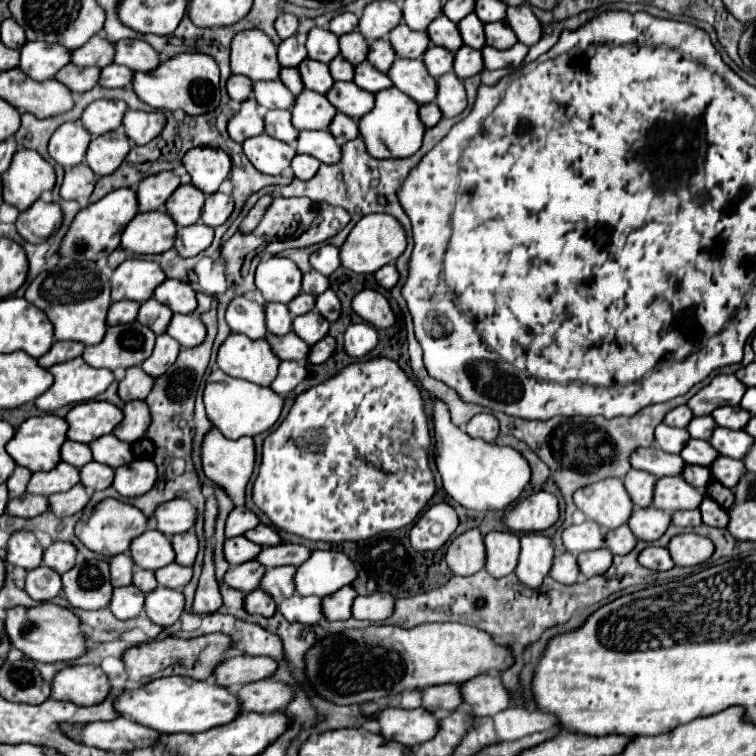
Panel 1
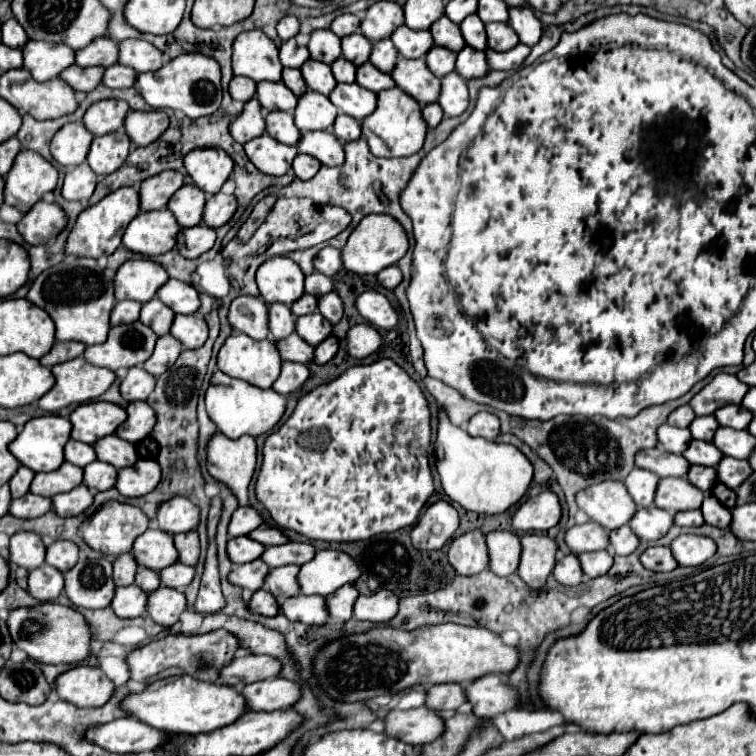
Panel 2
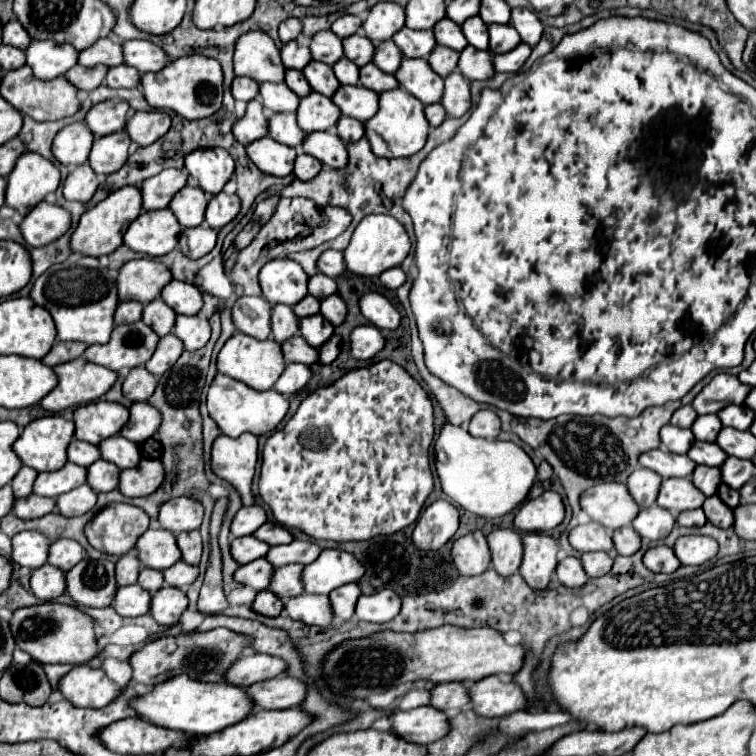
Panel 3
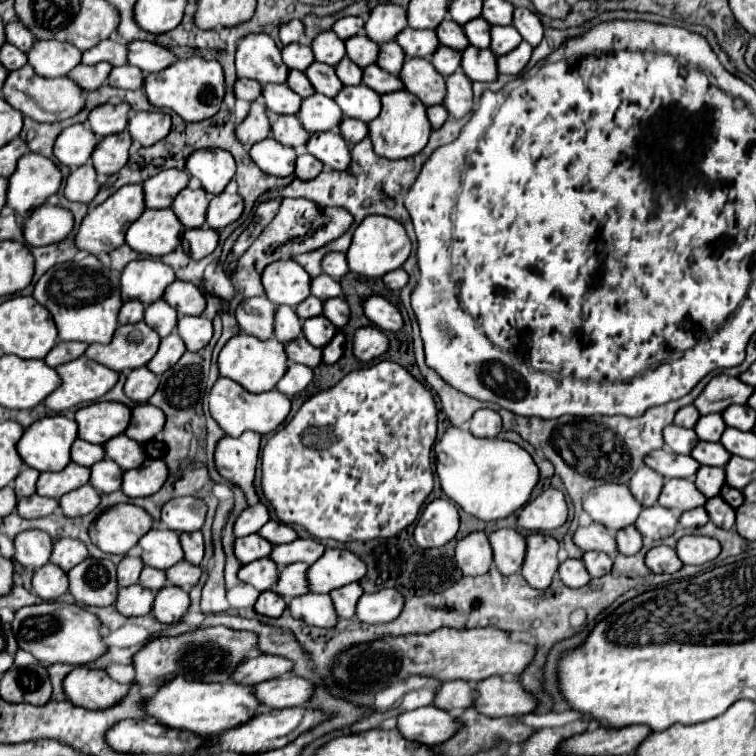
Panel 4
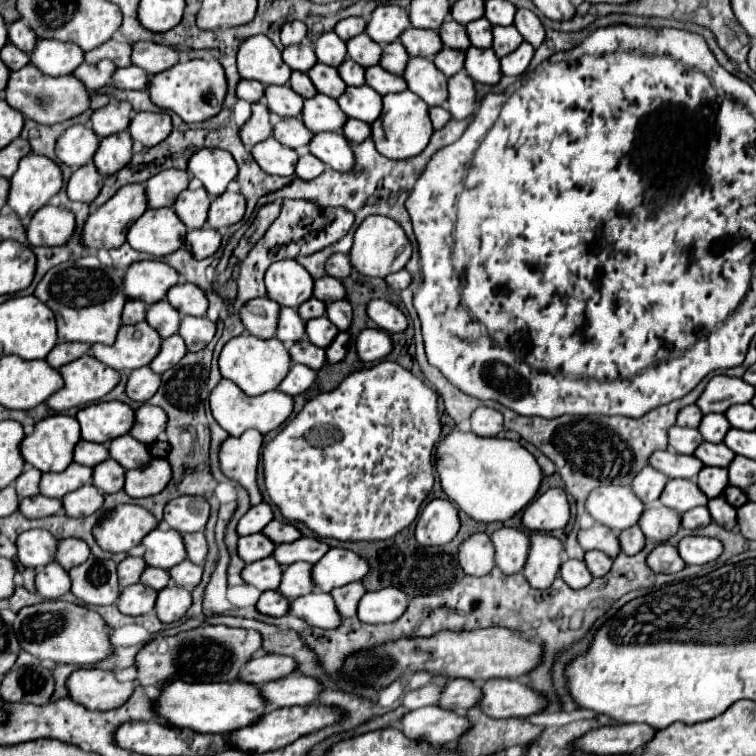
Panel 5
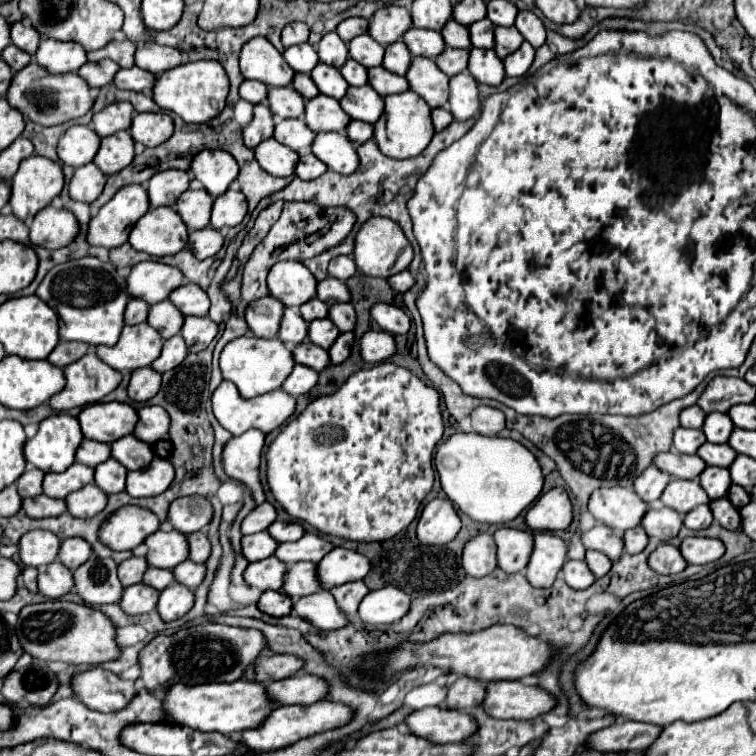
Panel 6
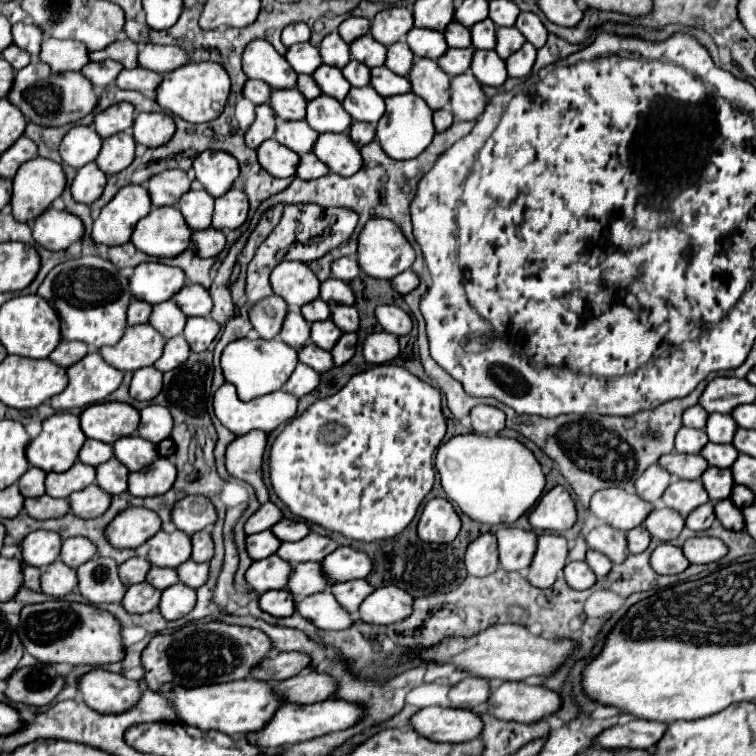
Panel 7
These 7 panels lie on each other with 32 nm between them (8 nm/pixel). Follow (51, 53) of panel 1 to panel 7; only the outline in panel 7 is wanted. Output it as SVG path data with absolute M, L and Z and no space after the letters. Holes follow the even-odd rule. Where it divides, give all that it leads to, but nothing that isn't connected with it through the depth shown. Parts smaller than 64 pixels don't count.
M46 38L42 42L40 60L50 64L54 72L80 70L90 62L88 48L84 44L78 44L76 40L54 40L54 38Z

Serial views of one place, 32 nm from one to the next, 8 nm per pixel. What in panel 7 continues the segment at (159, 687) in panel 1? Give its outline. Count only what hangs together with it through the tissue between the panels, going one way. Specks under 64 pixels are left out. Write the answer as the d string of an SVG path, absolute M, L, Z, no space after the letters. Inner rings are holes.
M234 680L234 682L224 682L224 684L208 684L208 686L198 686L198 688L174 688L174 710L178 714L178 720L192 724L202 730L218 730L230 736L238 734L250 734L250 732L260 732L274 716L274 710L278 710L284 704L284 698L272 690L272 686L264 680Z

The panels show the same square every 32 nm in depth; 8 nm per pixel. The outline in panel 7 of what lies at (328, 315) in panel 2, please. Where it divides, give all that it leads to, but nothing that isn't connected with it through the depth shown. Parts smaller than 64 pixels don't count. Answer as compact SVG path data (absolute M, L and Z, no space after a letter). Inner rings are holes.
M336 306L332 308L332 322L342 328L342 332L356 332L360 326L360 316L354 306Z

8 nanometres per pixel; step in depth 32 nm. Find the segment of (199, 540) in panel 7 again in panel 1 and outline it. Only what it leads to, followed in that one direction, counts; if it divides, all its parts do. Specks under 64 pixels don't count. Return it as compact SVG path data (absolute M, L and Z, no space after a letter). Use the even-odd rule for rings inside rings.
M194 530L172 536L172 544L176 550L176 562L182 566L192 566L198 554L198 538Z

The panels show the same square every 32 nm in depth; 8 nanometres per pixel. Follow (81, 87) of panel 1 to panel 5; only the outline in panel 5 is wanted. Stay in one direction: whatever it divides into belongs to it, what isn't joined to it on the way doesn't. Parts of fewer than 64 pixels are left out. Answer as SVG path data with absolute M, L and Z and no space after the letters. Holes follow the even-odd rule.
M102 60L98 64L82 64L74 70L74 76L84 82L88 90L98 90L110 82L110 76L114 74L116 64L110 60Z

